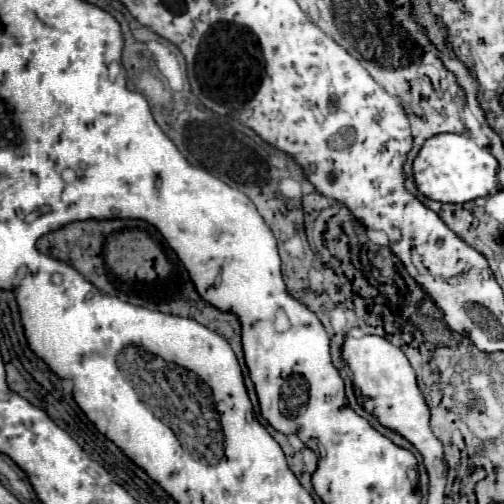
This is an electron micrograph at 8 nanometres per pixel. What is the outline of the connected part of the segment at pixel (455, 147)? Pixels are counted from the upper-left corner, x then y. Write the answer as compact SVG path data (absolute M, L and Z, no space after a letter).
M436 134L424 142L424 148L414 160L414 180L418 190L432 200L470 202L498 190L498 160L468 134Z

